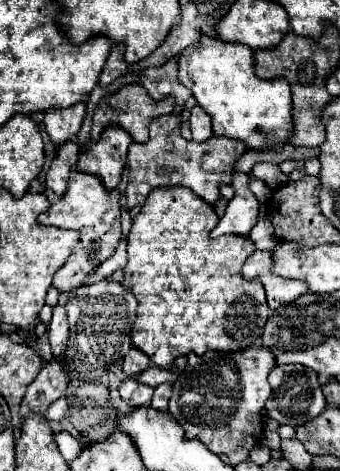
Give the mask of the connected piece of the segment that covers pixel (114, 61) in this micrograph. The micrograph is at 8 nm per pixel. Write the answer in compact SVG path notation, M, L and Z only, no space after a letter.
M113 44L111 54L107 58L107 64L105 64L103 72L101 72L99 84L105 88L107 84L111 84L113 80L117 80L119 76L123 76L127 72L129 72L129 64L123 60L123 44Z

